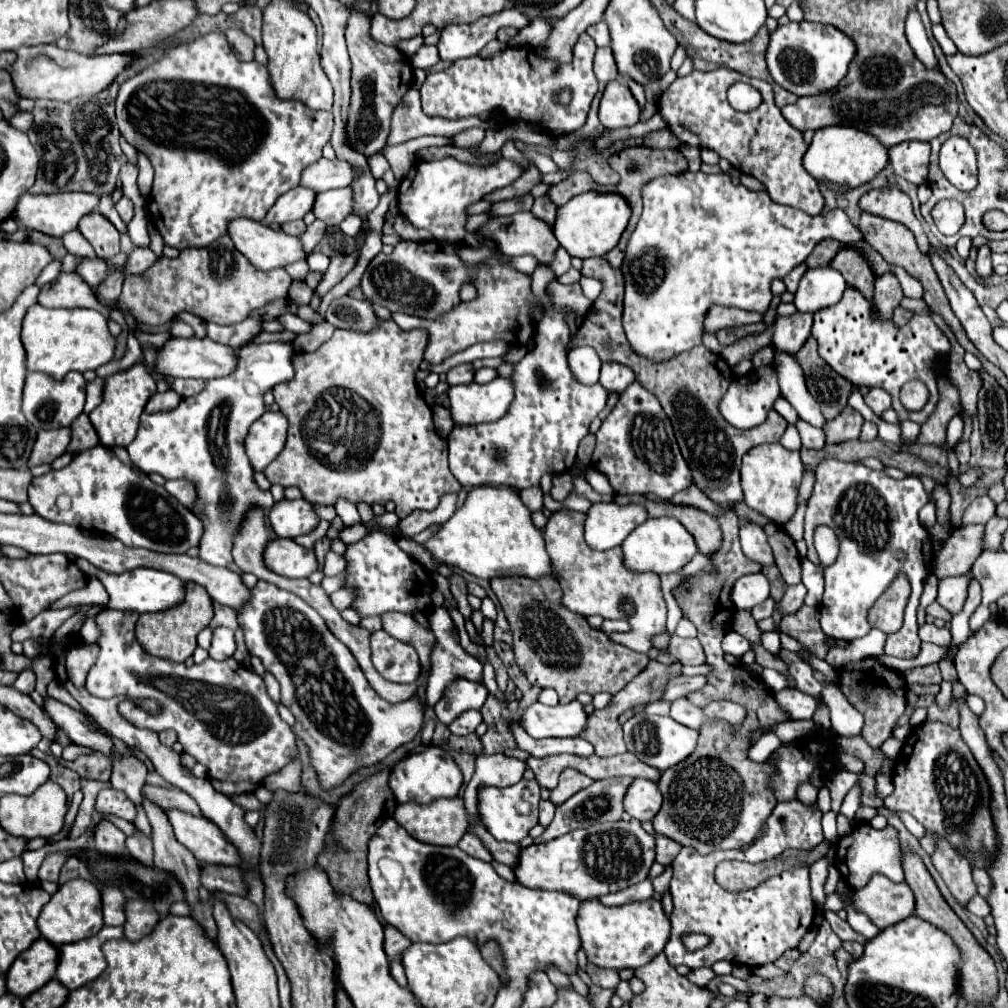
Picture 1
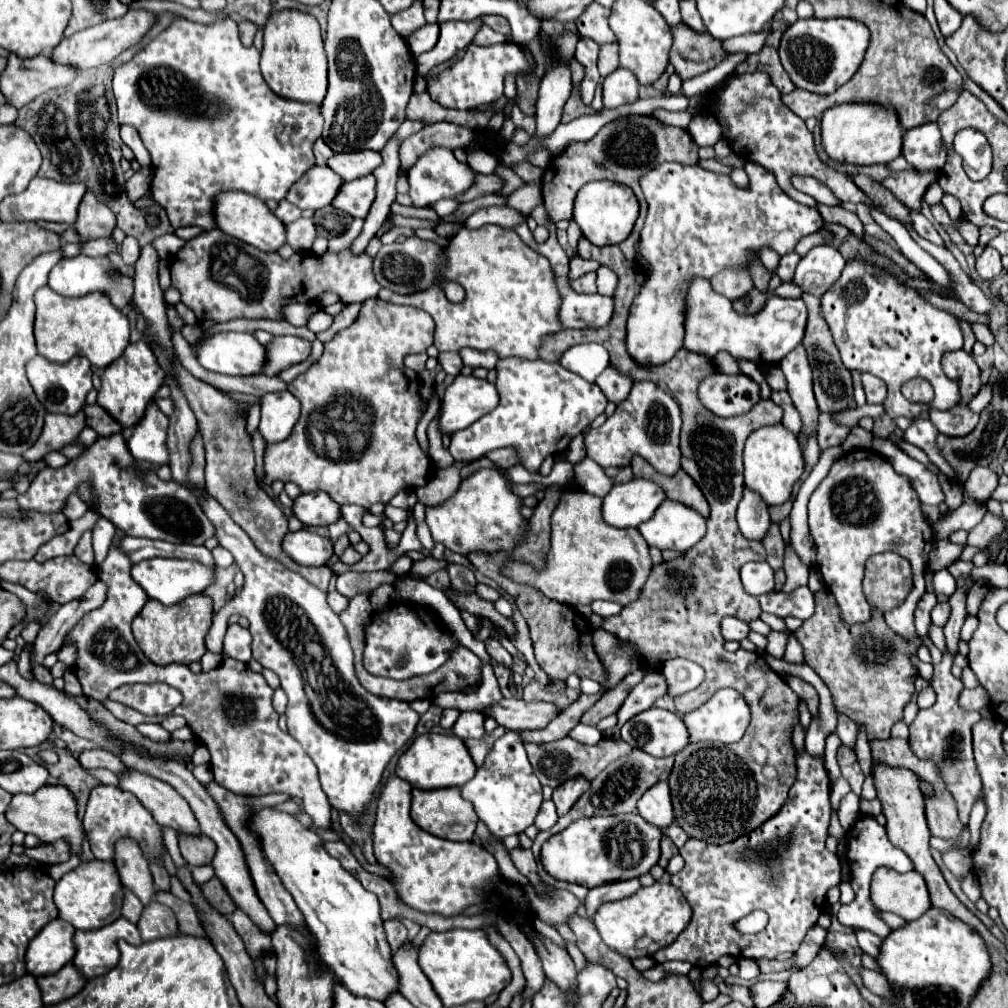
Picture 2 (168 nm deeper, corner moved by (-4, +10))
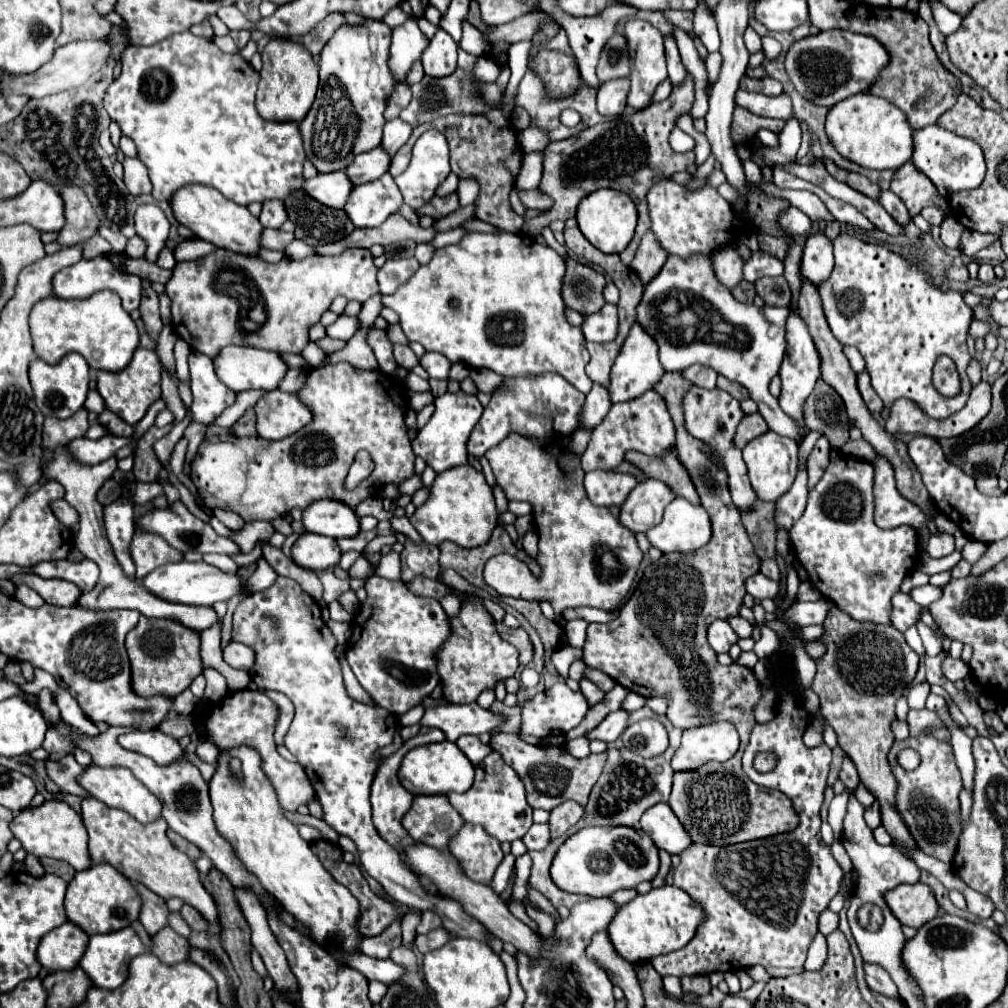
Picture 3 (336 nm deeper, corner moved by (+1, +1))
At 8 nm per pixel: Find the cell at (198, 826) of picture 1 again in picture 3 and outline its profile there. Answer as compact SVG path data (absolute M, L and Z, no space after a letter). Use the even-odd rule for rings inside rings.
M91 765L85 769L85 773L79 777L79 783L99 801L103 801L109 807L123 809L129 815L133 815L139 823L151 823L155 817L161 817L161 805L159 799L129 771L129 769L103 769L97 765Z

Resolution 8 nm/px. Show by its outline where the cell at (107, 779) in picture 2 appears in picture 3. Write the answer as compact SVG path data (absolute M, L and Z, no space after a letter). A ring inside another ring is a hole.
M67 755L61 761L47 761L47 773L61 791L77 797L91 797L91 793L83 789L77 781L79 775L83 775L83 767L73 759L73 755Z

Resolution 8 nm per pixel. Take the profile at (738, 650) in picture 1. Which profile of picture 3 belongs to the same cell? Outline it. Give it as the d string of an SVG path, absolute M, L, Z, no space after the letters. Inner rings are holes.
M717 619L709 625L709 633L707 633L709 645L717 651L717 653L727 653L731 649L731 645L735 645L739 641L737 633L731 629L731 625L723 619Z

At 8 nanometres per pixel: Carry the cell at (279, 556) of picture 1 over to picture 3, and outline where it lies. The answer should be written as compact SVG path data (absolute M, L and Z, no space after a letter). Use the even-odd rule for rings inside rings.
M303 533L295 545L291 547L291 559L311 571L323 571L329 567L335 567L339 563L341 551L331 537L323 535L313 535L313 533Z

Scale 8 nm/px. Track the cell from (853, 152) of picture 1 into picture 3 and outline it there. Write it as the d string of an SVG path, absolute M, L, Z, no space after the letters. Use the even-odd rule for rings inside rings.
M869 93L851 95L837 105L833 105L827 113L825 133L835 147L835 151L867 169L899 169L903 163L911 159L913 139L911 125L903 111L899 111L887 99L879 99Z

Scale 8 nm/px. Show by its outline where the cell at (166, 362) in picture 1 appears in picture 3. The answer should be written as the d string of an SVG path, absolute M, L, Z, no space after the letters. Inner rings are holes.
M227 345L213 357L213 367L219 377L229 389L233 391L245 391L245 389L265 389L273 391L277 389L279 381L283 379L287 365L281 361L281 357L273 351L263 351L257 347L241 347L241 345Z

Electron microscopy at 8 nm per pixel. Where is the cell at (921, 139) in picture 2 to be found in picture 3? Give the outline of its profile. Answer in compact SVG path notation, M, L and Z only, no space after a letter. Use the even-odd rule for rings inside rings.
M933 125L913 133L913 147L915 147L915 155L911 157L913 165L935 183L939 193L947 195L953 191L975 189L983 183L987 167L985 167L983 151L975 141L947 133L945 129L939 129L937 125Z

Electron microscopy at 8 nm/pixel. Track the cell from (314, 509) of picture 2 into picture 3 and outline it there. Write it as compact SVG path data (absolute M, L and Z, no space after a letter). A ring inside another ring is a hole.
M313 501L303 509L303 525L305 531L325 535L325 537L353 537L359 533L357 515L339 501Z

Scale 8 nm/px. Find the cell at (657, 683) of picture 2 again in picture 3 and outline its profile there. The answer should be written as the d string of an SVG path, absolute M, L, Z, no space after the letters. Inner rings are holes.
M619 709L619 711L615 711L615 713L607 715L591 733L587 733L587 737L589 737L589 739L595 737L595 739L603 739L603 741L611 743L611 741L615 741L615 739L625 731L627 719L629 719L629 711Z

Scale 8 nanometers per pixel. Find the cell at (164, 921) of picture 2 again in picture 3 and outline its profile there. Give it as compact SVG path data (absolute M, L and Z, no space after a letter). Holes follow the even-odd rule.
M165 927L151 937L151 953L163 963L179 963L187 959L189 941L175 933L171 927Z

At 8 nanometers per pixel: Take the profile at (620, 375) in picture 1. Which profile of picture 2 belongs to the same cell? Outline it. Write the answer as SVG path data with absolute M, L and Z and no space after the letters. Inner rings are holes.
M608 366L608 368L596 378L596 386L604 392L604 396L606 396L610 402L620 404L620 402L628 396L628 392L630 392L630 388L632 388L632 380L630 380L628 376L624 376L624 374L620 374L618 370L614 370L612 366Z

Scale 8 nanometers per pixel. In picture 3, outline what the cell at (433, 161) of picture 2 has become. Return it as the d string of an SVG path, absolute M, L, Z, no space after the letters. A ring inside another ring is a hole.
M427 131L417 139L417 143L413 147L413 159L411 159L409 167L399 177L395 177L395 183L401 189L405 203L411 205L413 209L421 209L423 205L427 205L437 195L437 187L445 181L449 171L451 169L449 169L447 139L439 131Z

